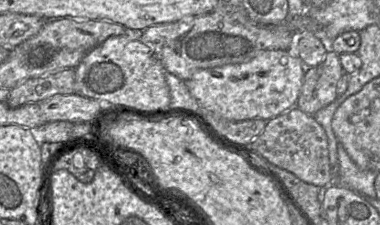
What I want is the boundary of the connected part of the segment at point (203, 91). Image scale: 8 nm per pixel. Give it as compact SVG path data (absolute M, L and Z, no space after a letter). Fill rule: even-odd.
M264 50L244 63L200 69L184 80L202 109L232 121L270 120L295 107L306 66L292 50Z

